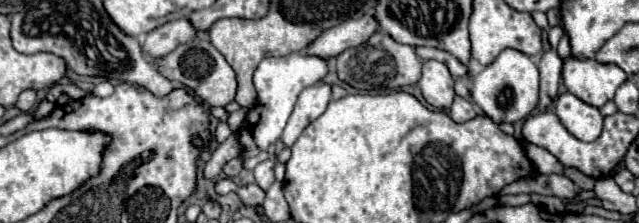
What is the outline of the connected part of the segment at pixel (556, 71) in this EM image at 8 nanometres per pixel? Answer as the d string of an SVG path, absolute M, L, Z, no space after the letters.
M548 49L538 59L538 69L540 69L540 105L538 109L546 113L550 111L552 101L558 97L558 83L562 75L562 59L558 57L556 49Z

